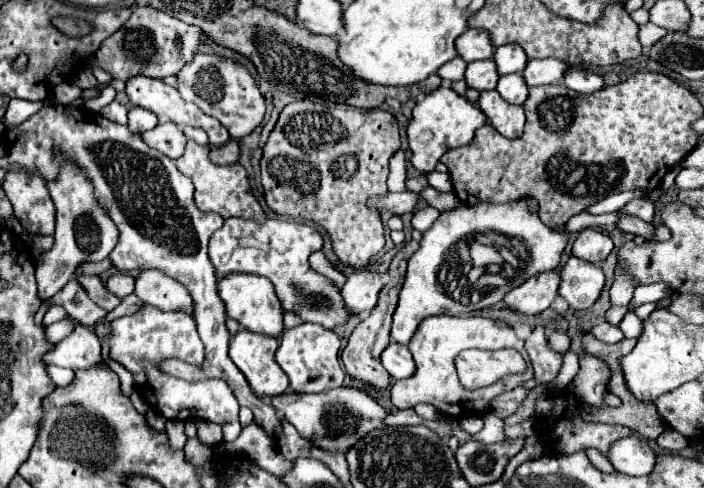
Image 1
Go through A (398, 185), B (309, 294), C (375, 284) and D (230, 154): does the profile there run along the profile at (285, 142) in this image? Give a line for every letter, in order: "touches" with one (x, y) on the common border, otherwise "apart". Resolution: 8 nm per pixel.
A: touches (389, 169)
B: touches (291, 219)
C: touches (359, 269)
D: apart

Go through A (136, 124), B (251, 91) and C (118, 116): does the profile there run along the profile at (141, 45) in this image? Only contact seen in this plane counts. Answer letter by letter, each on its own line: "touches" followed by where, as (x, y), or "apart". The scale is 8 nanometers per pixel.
A: apart
B: touches (186, 64)
C: apart

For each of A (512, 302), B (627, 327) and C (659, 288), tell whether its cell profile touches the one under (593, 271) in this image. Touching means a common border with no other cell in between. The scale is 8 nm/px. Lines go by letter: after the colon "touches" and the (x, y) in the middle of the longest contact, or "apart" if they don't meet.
A: touches (559, 281)
B: apart
C: apart

